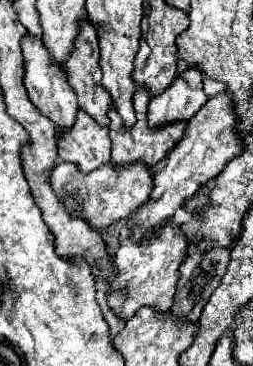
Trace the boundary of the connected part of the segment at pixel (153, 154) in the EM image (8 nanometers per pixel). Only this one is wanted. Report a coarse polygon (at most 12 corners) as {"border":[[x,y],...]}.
{"border":[[134,93],[136,125],[110,107],[112,165],[154,167],[182,139],[186,123],[150,129],[148,93]]}

